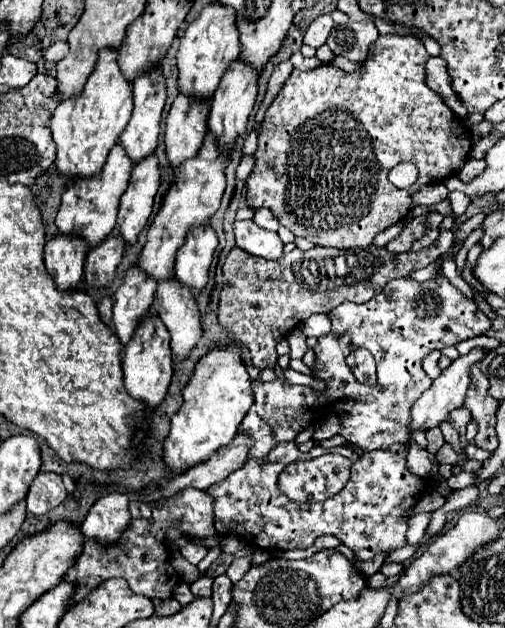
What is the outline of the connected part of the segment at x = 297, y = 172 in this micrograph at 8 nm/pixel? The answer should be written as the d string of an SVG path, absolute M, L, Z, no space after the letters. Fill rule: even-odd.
M390 33L378 37L368 61L358 71L348 73L334 65L322 65L312 71L294 69L262 121L264 129L258 133L258 149L254 153L256 167L246 181L248 207L268 207L280 225L288 227L296 237L338 249L364 249L380 231L402 221L414 207L412 195L422 187L456 175L472 151L472 131L426 85L428 59L422 39ZM404 161L414 163L420 177L412 187L398 189L388 181L388 171Z

